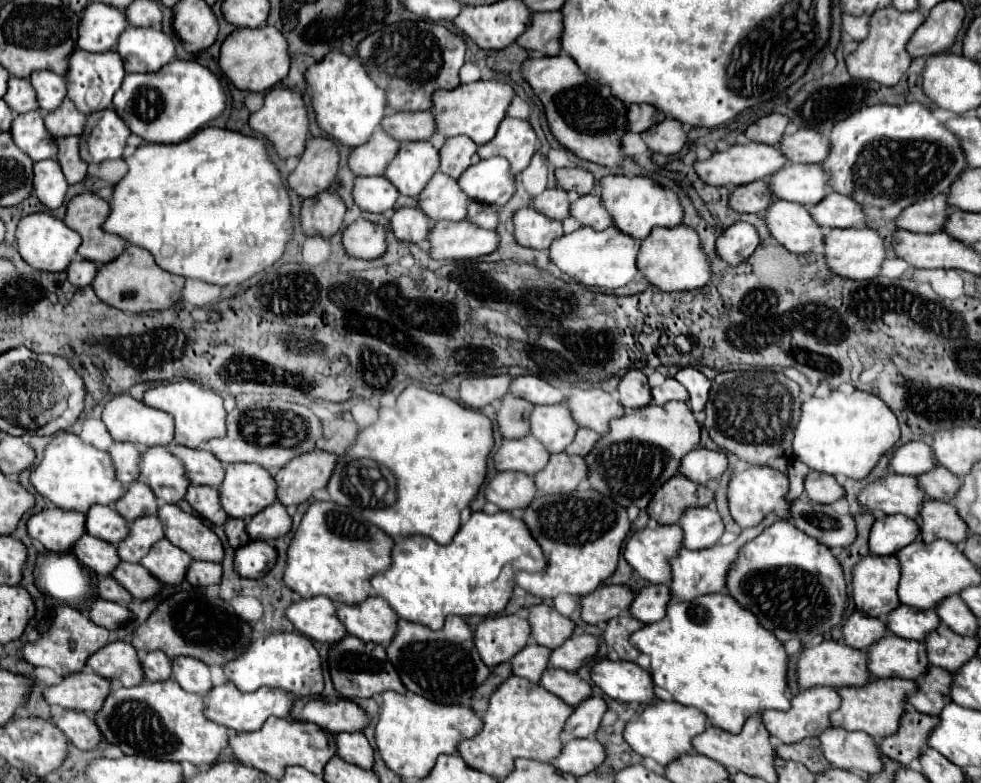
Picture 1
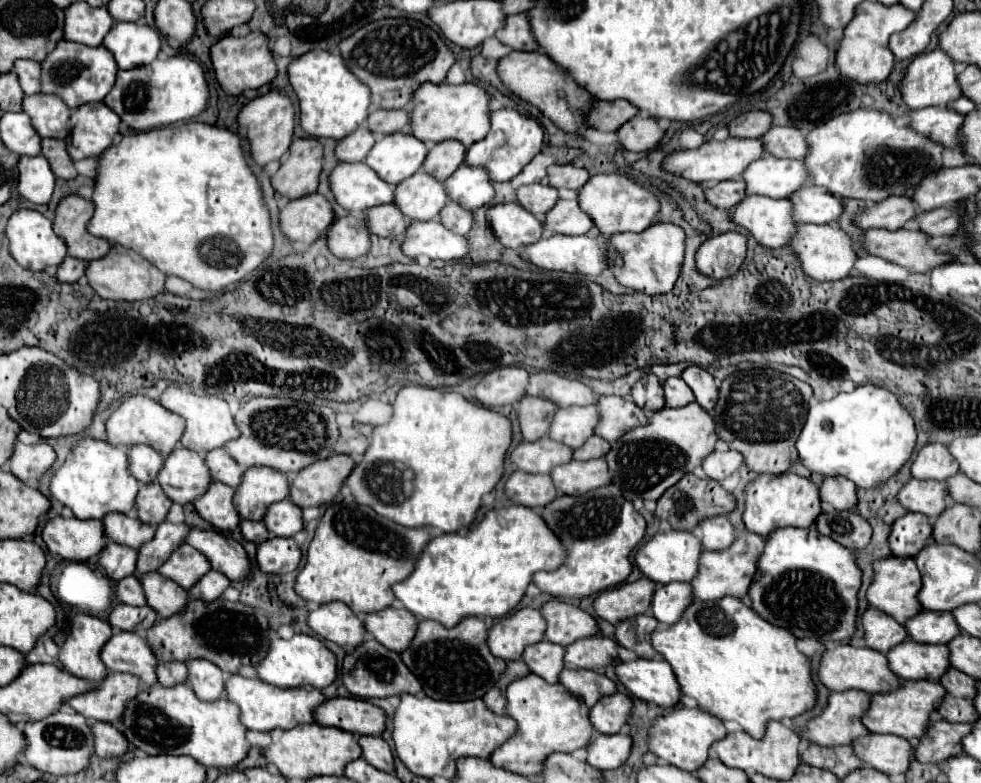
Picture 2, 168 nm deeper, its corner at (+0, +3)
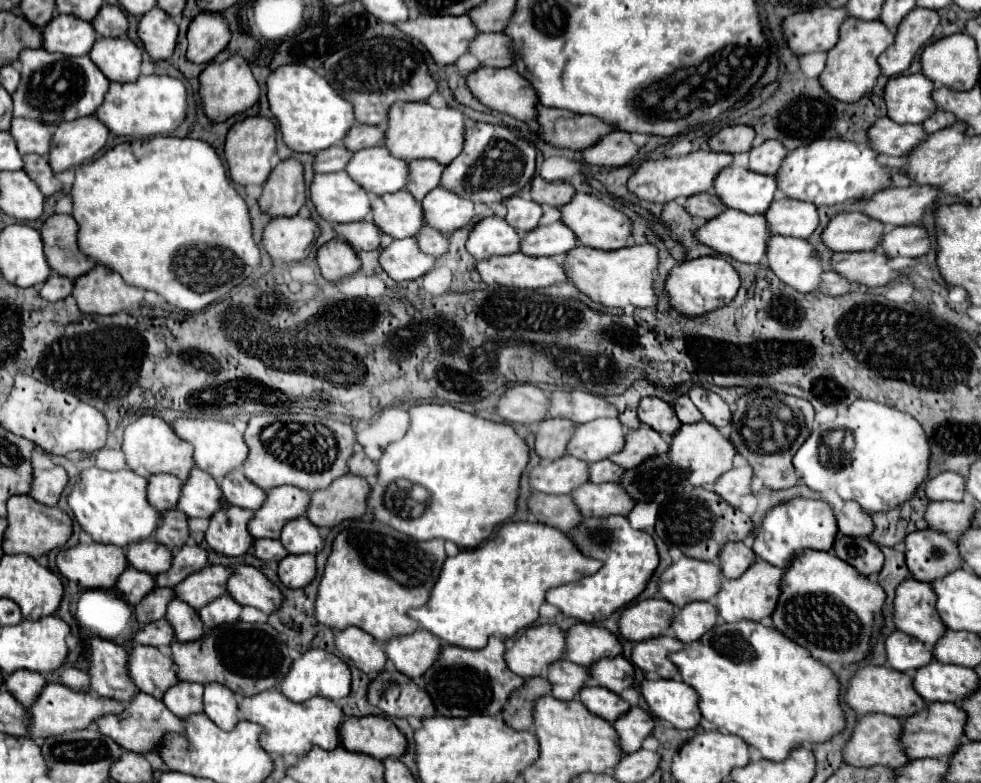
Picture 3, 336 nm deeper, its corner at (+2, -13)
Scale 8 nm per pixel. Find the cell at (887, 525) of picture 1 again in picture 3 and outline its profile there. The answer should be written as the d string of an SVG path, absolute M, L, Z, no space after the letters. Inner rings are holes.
M918 530L906 536L906 566L912 578L920 582L934 582L936 578L960 568L962 560L952 540L942 532Z

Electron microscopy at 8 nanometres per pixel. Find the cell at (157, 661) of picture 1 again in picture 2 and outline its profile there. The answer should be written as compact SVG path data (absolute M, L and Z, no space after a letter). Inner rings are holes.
M160 662L156 668L156 674L158 674L158 682L170 688L170 686L186 682L188 666L186 662Z

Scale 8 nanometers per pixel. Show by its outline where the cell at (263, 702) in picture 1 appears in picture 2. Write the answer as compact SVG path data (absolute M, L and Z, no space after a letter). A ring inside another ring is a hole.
M234 674L226 682L226 696L230 702L240 706L242 724L248 730L258 730L258 732L272 732L274 728L290 730L298 724L314 724L316 722L314 710L326 702L324 694L318 688L278 688L258 678L252 680L240 674Z

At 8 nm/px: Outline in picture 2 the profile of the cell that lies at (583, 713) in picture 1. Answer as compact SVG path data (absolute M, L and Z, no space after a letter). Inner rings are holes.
M616 692L612 696L604 696L594 708L590 708L590 720L598 732L618 734L622 726L626 726L632 706L634 702L628 694Z

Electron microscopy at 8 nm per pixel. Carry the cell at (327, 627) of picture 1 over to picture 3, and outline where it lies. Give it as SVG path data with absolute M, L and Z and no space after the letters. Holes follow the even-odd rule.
M348 626L344 630L336 630L334 646L342 656L350 658L354 666L366 674L378 674L384 670L386 654L382 650L382 644L376 644L376 640L360 628Z

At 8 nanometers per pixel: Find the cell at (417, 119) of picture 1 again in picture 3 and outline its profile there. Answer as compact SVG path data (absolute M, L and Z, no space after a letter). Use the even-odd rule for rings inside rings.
M354 124L348 130L342 144L352 152L380 146L380 144L384 144L384 128L382 126L368 126L368 124Z

